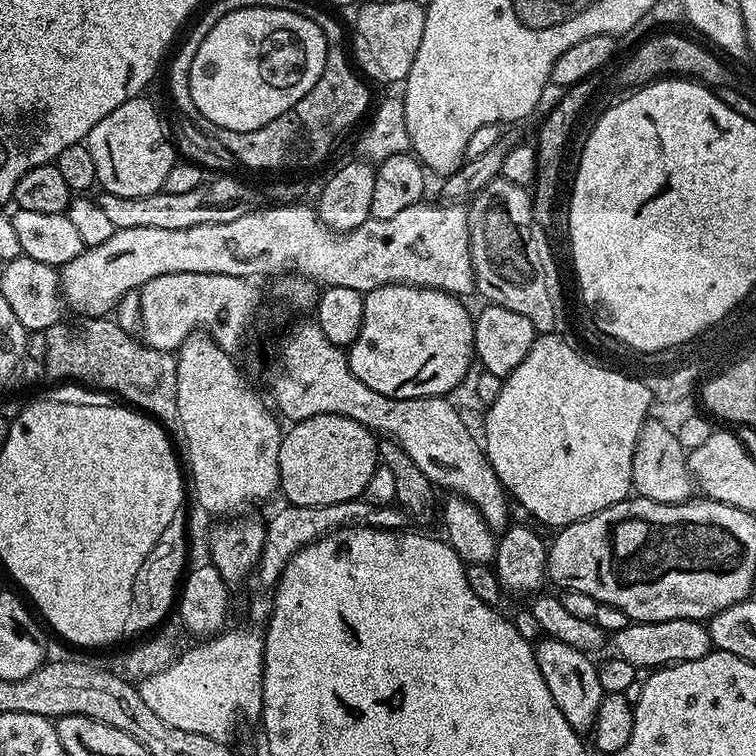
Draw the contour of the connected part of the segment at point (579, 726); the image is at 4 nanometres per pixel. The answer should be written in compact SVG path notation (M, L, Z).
M551 638L541 639L535 649L538 670L542 670L542 678L546 678L550 694L554 694L554 706L562 710L562 718L566 718L576 732L591 733L596 726L598 706L606 695L602 690L602 682L598 682L598 667L593 657L589 653L579 652L574 646L568 646L566 642Z

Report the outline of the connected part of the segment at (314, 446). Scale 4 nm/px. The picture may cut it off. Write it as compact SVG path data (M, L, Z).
M318 414L314 418L297 420L289 428L283 433L278 450L279 491L284 492L288 504L334 506L338 502L358 500L365 495L367 484L378 467L378 440L369 428L338 414Z

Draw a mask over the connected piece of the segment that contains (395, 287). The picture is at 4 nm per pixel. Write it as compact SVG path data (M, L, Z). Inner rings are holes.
M391 284L390 286L378 286L374 290L364 293L364 313L362 314L362 330L358 330L358 338L349 344L346 351L348 353L348 365L358 378L358 382L366 382L370 390L382 394L386 398L422 398L423 396L447 397L459 389L460 384L467 376L473 359L473 348L475 346L475 326L473 313L468 313L463 308L461 301L457 297L451 296L449 292L439 292L436 288L415 288L412 284Z

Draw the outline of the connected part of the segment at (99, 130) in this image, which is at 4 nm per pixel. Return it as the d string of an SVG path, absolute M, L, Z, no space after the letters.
M144 94L135 96L122 102L118 110L110 110L110 114L106 114L106 118L102 118L102 122L98 122L94 130L90 130L86 141L94 158L97 185L103 191L118 194L122 198L138 198L161 191L166 182L166 174L170 174L170 170L178 162L178 153L170 136L168 140L168 132L160 121L160 112L146 97Z

